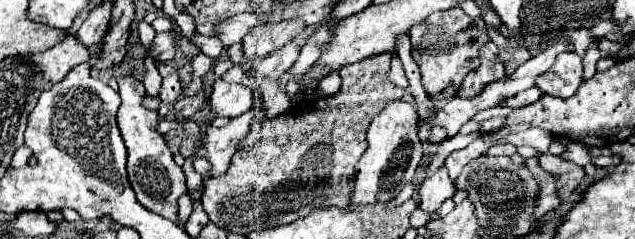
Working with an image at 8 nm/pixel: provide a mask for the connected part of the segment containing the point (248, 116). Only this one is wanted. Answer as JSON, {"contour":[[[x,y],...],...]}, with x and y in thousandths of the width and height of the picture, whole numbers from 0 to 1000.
{"contour":[[[398,452],[398,460],[386,469],[383,485],[364,502],[351,536],[329,527],[326,569],[323,569],[320,594],[323,594],[323,619],[326,619],[326,669],[332,669],[335,711],[329,728],[323,728],[320,745],[326,745],[326,736],[345,736],[345,728],[351,728],[361,703],[364,653],[376,628],[376,603],[389,569],[398,494],[414,502],[417,494],[414,452],[408,452],[408,460]]]}

